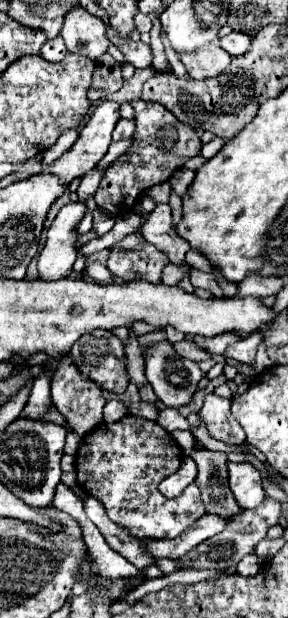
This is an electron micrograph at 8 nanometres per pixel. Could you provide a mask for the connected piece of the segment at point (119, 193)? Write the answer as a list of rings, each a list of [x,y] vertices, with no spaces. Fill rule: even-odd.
[[[136,98],[130,104],[134,108],[134,122],[136,122],[135,140],[130,150],[126,150],[120,158],[116,158],[108,166],[108,170],[100,180],[100,188],[94,194],[98,210],[110,216],[132,214],[138,198],[148,188],[152,188],[154,184],[166,182],[174,170],[182,168],[188,158],[198,156],[202,148],[198,134],[188,124],[182,124],[180,120],[176,120],[176,116],[170,110],[166,110],[162,104],[144,102],[142,98]],[[144,136],[154,136],[154,145],[151,144],[150,148],[145,148],[144,144],[141,144]]]

